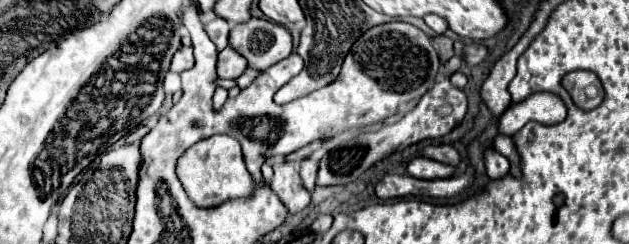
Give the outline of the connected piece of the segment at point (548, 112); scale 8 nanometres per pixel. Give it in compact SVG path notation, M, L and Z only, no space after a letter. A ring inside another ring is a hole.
M539 92L527 97L523 103L511 105L509 113L501 115L497 124L498 132L513 137L528 121L539 121L543 125L561 123L567 117L563 101L550 92ZM509 121L509 123L503 123Z

